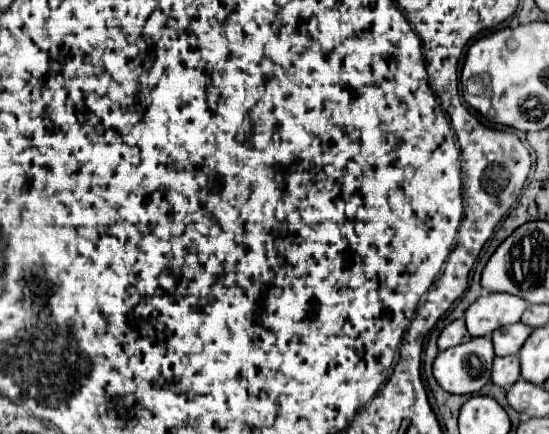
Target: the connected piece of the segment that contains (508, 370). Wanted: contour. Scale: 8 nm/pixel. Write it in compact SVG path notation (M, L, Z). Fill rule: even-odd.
M495 357L491 379L499 387L511 387L519 379L519 357Z

